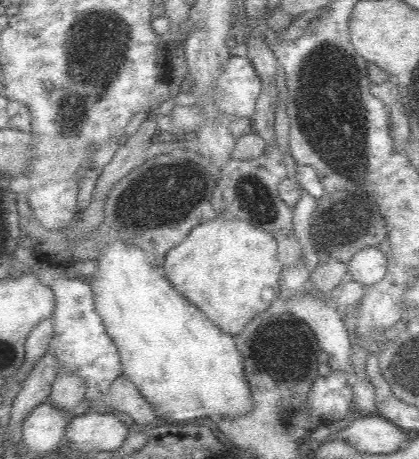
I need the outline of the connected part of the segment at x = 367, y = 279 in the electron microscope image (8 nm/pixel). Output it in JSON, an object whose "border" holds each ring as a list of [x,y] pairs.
{"border":[[[378,247],[360,249],[348,263],[348,279],[362,283],[364,287],[372,287],[388,271],[388,255],[384,255]]]}

